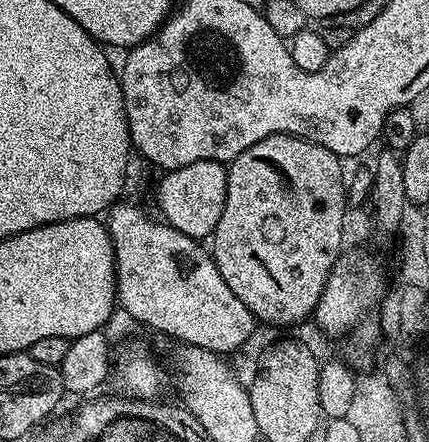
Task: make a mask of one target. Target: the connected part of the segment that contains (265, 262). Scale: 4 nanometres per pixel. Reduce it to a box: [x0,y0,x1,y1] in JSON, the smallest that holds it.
[211,136,347,324]

